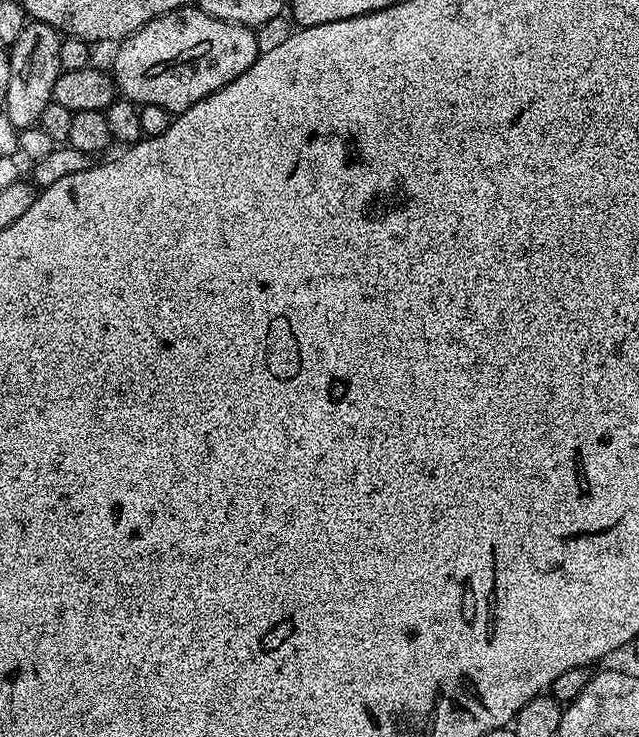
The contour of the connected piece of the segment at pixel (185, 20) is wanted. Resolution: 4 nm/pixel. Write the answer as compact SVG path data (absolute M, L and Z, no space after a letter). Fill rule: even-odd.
M189 6L186 8L179 8L174 10L170 14L162 14L156 16L146 26L139 28L132 36L128 36L124 40L119 41L118 47L120 48L116 52L116 57L112 60L112 68L110 67L111 75L114 77L116 87L119 95L125 100L133 100L137 106L143 104L149 104L150 106L164 107L166 111L171 114L179 114L187 110L190 106L194 106L194 102L202 102L202 98L206 98L210 94L214 94L218 90L222 90L222 86L226 86L230 82L234 82L234 78L238 78L246 70L250 70L250 66L256 61L257 56L262 51L262 45L256 41L256 36L251 27L247 24L235 24L229 20L223 20L222 18L214 18L210 14L206 14L202 9Z

